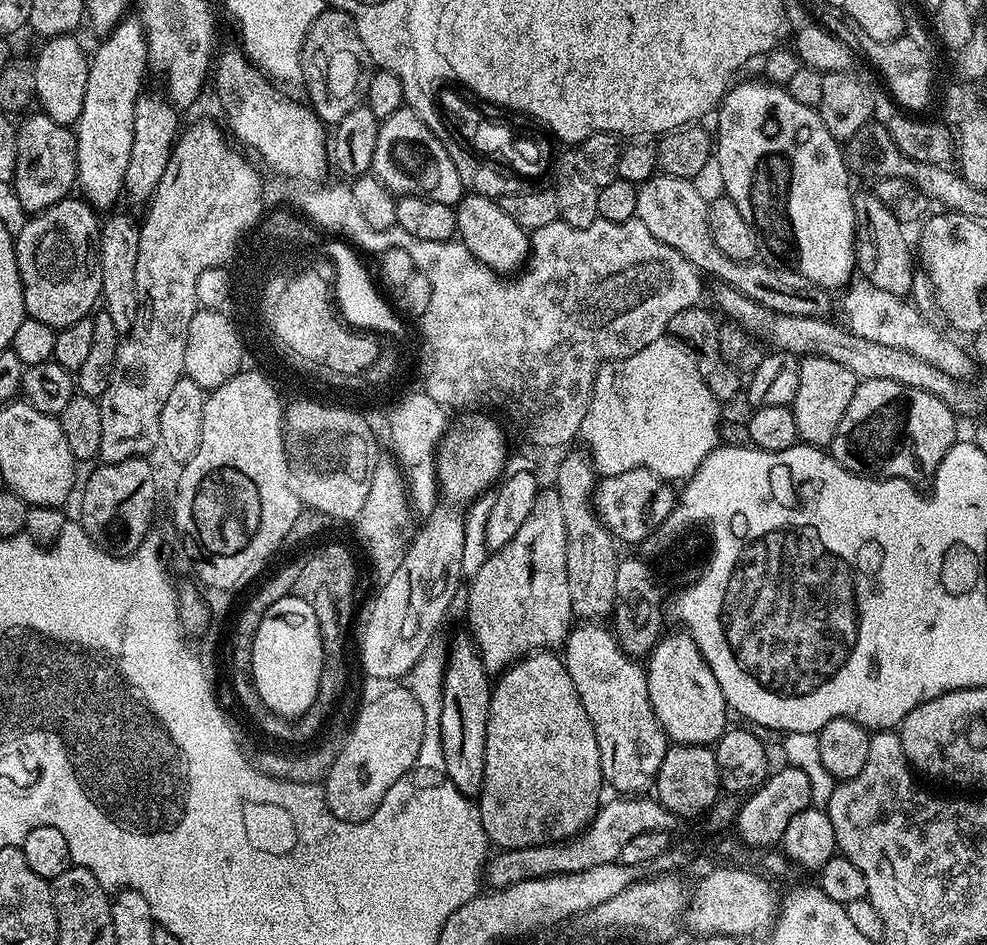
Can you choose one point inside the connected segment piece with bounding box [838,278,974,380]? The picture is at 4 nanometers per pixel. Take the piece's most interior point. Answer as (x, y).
(871, 313)

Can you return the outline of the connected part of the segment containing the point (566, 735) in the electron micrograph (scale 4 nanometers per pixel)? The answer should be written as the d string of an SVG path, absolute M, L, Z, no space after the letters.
M541 650L532 653L530 656L525 656L522 660L517 660L515 664L499 673L490 698L490 710L488 711L488 721L486 722L486 770L484 771L482 790L478 797L482 826L485 834L488 835L489 841L493 845L500 844L496 846L501 849L525 848L535 844L563 842L572 839L574 836L579 836L592 819L596 817L596 812L600 809L602 803L600 788L603 789L604 787L604 775L600 765L594 726L590 722L590 718L586 718L586 710L582 710L582 702L578 698L578 690L574 690L574 682L566 670L563 659L555 651Z

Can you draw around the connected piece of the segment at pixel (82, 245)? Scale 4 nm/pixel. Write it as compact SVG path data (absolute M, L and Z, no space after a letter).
M65 198L44 212L29 215L22 230L15 233L18 274L24 291L24 310L31 319L46 322L54 329L68 328L74 322L87 320L101 303L102 270L100 269L100 225L97 209L83 198Z

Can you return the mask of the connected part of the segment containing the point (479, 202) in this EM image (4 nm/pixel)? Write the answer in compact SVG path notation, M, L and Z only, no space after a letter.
M468 194L455 205L455 209L456 231L459 239L470 250L470 254L474 254L474 258L480 260L480 263L486 265L487 268L492 268L495 272L512 274L527 261L530 251L529 233L525 232L522 226L518 226L518 222L514 222L514 218L510 218L510 214L506 214L506 210L502 210L495 199Z

